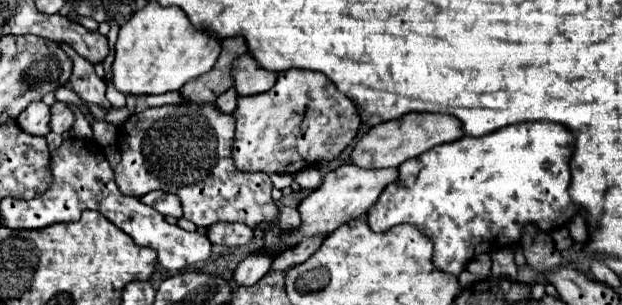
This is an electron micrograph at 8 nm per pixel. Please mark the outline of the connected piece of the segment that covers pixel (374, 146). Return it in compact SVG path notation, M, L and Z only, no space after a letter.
M409 113L401 119L393 119L389 123L381 123L377 127L371 127L355 145L355 149L349 155L349 161L361 169L387 169L387 167L399 167L403 161L419 157L427 149L451 143L455 139L463 137L463 131L453 119L453 115L421 115L421 113Z

